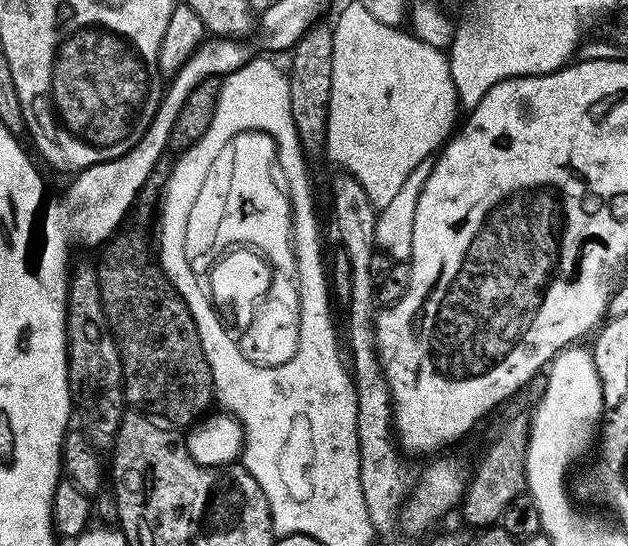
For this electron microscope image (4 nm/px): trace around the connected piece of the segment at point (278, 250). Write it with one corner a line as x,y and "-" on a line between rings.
250,131
241,133
230,143
234,161
232,171
228,174
228,185
226,181
224,203
221,213
216,215
216,226
218,231
212,236
211,254
219,255
225,249
233,245
247,245
258,250
268,260
272,268
272,278
269,289
266,291
266,299
254,309
250,323
243,330
244,338
239,338
238,344
244,351
244,357
250,359
250,363
260,365
264,369
278,367
282,363
290,363
298,351
298,335
300,334
300,296
298,295
298,263
292,246
292,214
289,212
290,205
286,200
283,188
276,186
277,174
274,166
277,164
276,141
262,131

